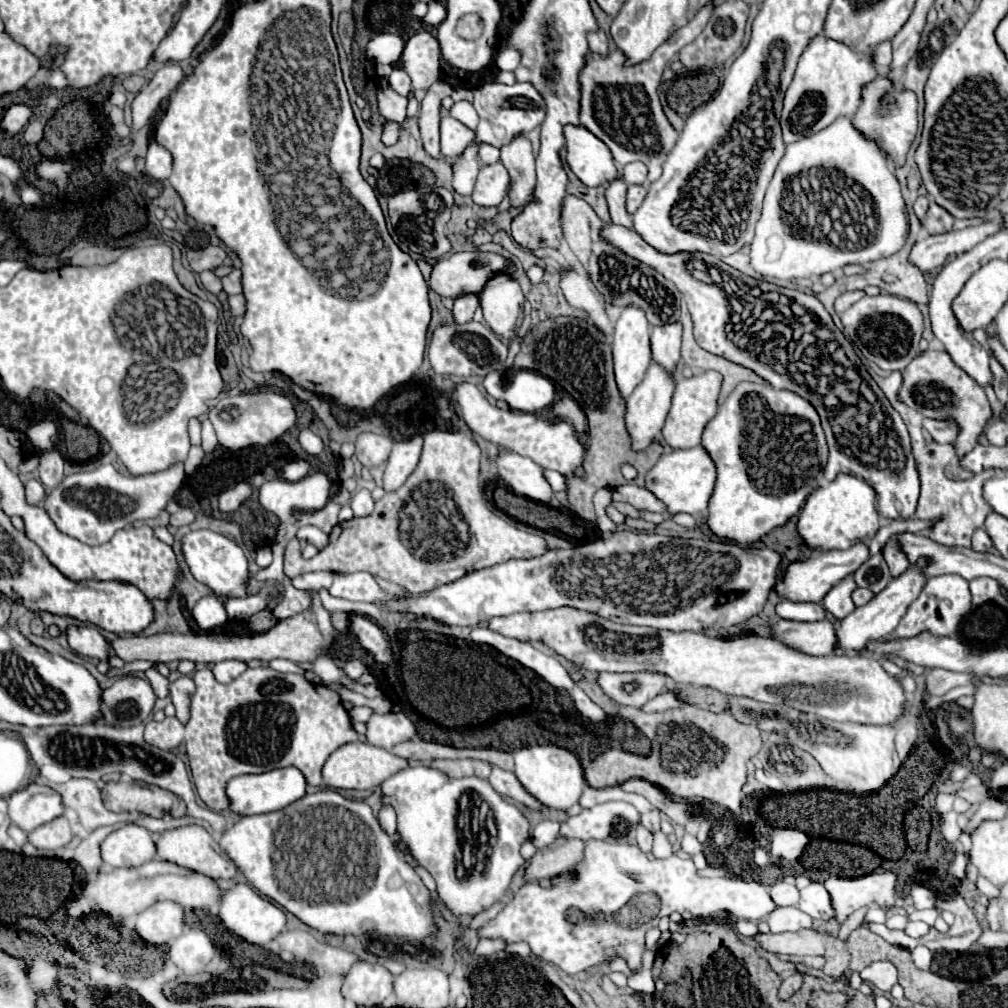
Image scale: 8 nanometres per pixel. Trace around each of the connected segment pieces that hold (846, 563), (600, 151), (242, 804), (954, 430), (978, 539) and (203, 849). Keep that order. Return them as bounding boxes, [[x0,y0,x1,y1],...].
[[775,542,869,602],[565,126,619,186],[227,766,307,816],[923,418,959,444],[973,528,993,552],[157,826,237,878]]

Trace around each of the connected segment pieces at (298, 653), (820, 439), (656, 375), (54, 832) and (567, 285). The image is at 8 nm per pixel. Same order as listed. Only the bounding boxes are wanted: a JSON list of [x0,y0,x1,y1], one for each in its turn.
[[109,592,335,664],[703,382,827,546],[625,360,675,450],[27,816,73,850],[559,268,613,336]]

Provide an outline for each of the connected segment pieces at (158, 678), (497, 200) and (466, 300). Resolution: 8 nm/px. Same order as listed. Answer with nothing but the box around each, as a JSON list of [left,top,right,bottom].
[[145,670,169,698],[473,164,509,208],[451,294,479,324]]

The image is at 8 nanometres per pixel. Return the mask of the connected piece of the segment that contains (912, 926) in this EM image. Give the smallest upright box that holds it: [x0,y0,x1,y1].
[905,920,931,938]

